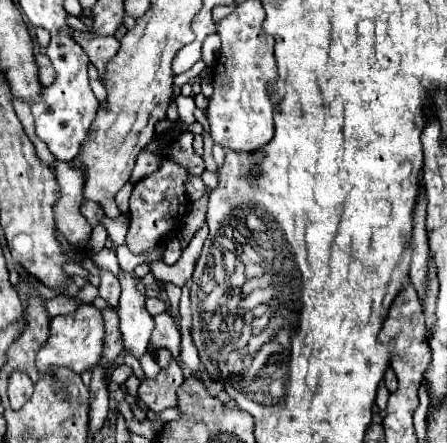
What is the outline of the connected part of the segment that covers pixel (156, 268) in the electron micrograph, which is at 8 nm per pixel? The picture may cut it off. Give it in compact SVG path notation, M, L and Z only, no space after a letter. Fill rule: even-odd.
M203 223L203 227L193 235L193 239L189 241L189 245L185 247L181 259L175 263L175 265L165 265L163 261L149 261L149 271L155 279L163 281L163 283L175 283L177 287L183 287L189 279L191 279L191 273L193 273L193 267L199 259L199 253L201 253L201 247L203 247L203 241L207 237L209 229L207 229L207 223Z

